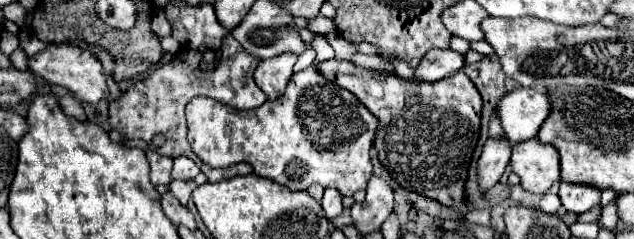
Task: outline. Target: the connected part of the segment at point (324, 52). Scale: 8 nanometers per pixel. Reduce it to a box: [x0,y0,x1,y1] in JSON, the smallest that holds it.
[313,36,335,62]

